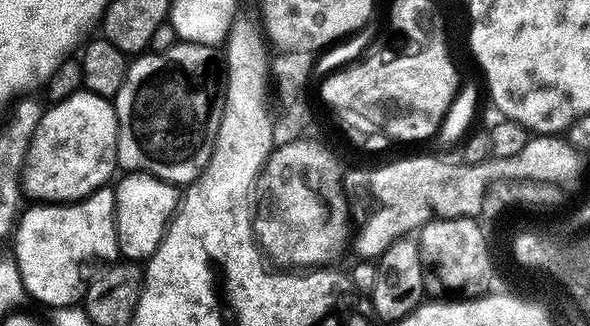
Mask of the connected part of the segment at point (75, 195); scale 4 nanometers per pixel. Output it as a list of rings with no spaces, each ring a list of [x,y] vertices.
[[[81,91],[49,104],[25,157],[23,192],[36,203],[80,201],[117,176],[117,151],[118,119],[116,106],[109,98]]]

